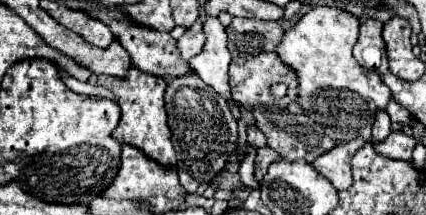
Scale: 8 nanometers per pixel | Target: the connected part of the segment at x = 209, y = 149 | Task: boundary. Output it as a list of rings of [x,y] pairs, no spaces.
[[[187,73],[185,77],[167,83],[165,109],[177,151],[179,183],[187,193],[195,193],[199,185],[209,183],[217,171],[223,169],[227,157],[233,153],[237,141],[237,119],[233,117],[229,103],[213,87],[205,85],[197,73]]]

